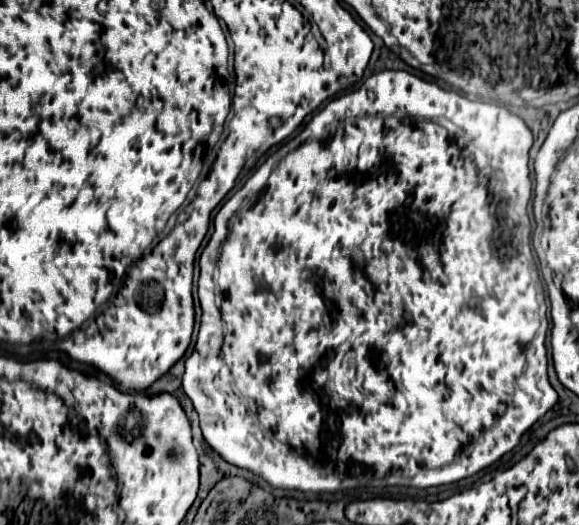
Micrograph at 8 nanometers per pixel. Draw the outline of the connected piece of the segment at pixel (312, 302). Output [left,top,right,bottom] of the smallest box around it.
[182,70,556,493]

